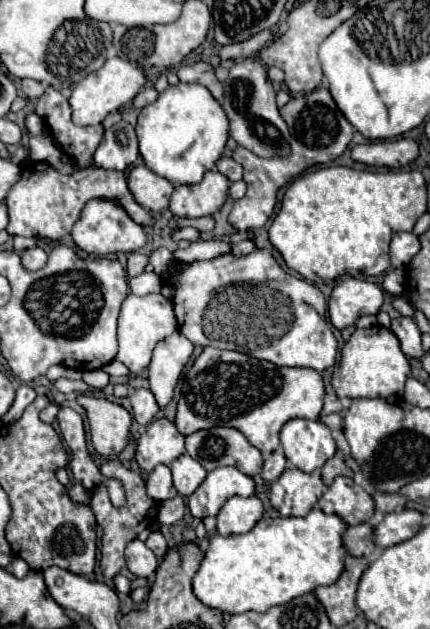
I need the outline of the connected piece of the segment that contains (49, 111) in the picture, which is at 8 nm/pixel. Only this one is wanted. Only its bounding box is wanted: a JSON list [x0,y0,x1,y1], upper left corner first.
[36,88,104,170]

